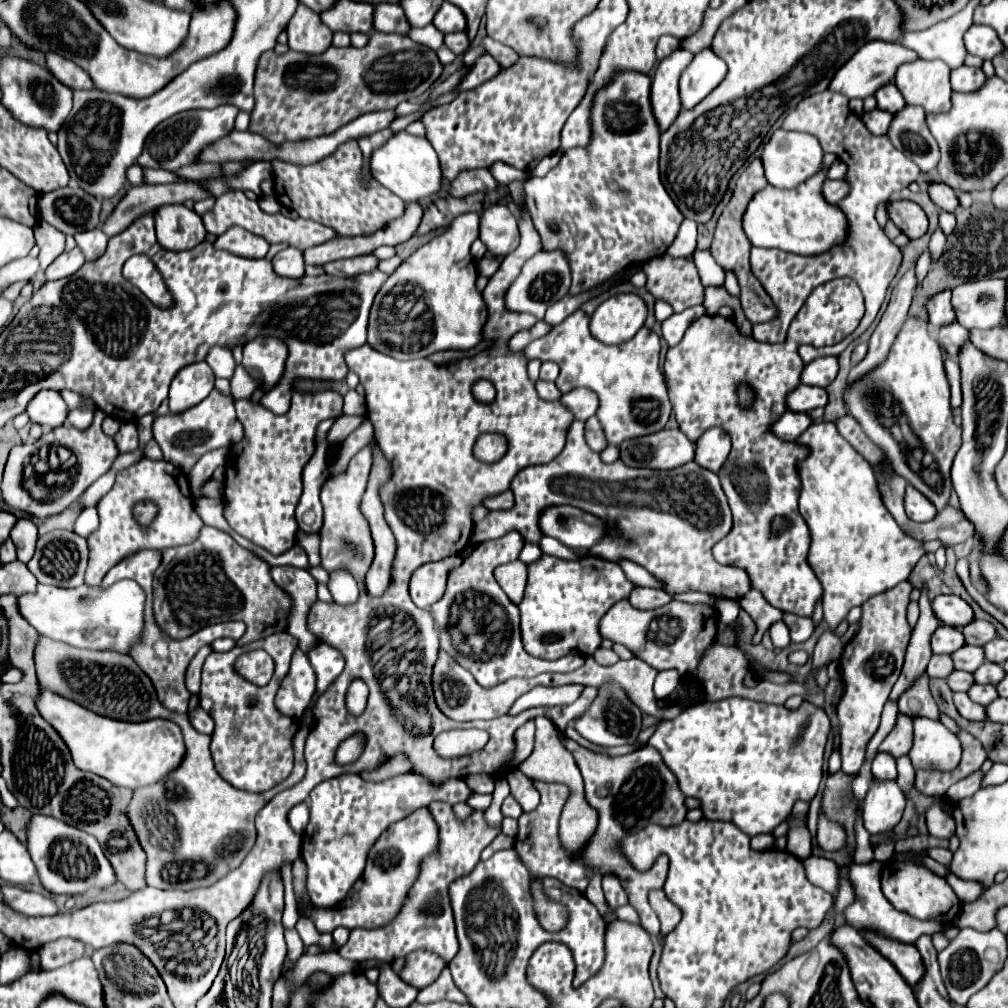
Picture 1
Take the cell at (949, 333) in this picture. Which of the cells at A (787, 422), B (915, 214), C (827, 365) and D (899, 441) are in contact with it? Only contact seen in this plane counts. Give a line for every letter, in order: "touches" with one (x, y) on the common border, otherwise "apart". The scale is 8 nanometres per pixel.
A: apart
B: apart
C: apart
D: touches (939, 345)

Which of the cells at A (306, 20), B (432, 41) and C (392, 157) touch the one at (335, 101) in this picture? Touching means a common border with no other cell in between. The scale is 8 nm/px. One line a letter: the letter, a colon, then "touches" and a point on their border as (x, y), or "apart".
A: touches (311, 53)
B: touches (420, 43)
C: apart

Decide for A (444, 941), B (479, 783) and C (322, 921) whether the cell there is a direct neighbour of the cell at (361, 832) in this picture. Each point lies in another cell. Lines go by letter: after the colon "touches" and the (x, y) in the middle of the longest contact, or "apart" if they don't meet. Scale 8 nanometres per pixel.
A: touches (441, 801)
B: touches (467, 786)
C: touches (365, 861)

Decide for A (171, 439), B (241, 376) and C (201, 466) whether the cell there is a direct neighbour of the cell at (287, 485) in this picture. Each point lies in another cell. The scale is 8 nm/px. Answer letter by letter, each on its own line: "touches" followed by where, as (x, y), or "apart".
A: touches (239, 423)
B: touches (242, 398)
C: touches (226, 458)

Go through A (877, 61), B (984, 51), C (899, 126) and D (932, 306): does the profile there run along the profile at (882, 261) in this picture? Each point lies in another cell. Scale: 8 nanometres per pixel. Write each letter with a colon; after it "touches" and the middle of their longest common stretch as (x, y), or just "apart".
A: touches (838, 93)
B: apart
C: touches (903, 154)
D: apart

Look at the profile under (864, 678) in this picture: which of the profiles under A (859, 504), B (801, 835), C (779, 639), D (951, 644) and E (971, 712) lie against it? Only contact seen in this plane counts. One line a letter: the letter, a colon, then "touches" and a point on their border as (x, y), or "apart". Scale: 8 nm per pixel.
A: touches (883, 591)
B: apart
C: apart
D: apart
E: apart

